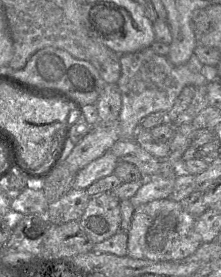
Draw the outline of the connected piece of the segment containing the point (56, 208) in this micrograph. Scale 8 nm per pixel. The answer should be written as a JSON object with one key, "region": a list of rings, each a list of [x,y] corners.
{"region":[[[71,188],[58,200],[48,204],[47,219],[56,225],[79,221],[89,200],[90,196],[87,194],[86,189]]]}

